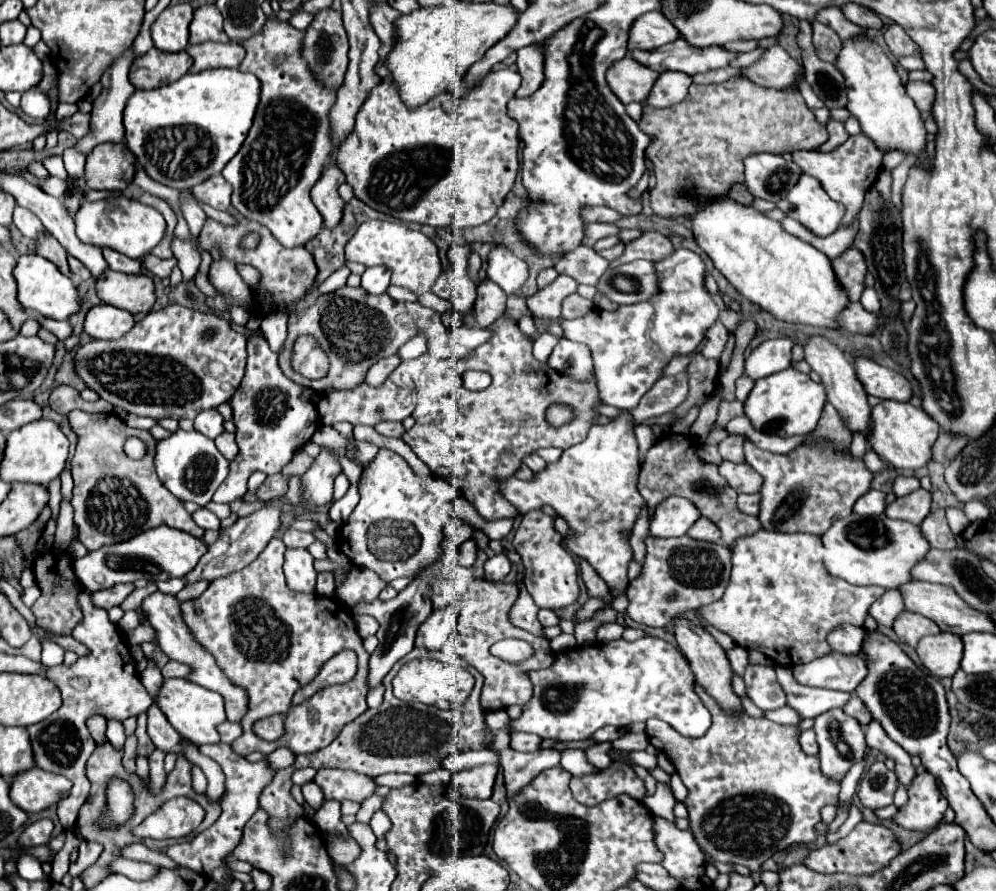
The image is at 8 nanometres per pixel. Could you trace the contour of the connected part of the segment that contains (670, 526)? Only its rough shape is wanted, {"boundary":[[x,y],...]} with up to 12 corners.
{"boundary":[[670,496],[656,508],[656,538],[684,536],[698,518],[690,500]]}

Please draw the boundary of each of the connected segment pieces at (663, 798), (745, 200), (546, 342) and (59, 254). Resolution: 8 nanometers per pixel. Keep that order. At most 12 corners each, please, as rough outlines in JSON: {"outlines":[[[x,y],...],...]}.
{"outlines":[[[658,782],[656,794],[642,804],[650,812],[674,822],[674,804],[668,784]],[[744,184],[730,188],[730,198],[742,204],[754,202]],[[556,336],[538,338],[534,342],[534,358],[548,362]],[[50,234],[36,236],[36,252],[54,262],[62,274],[72,276],[68,254]]]}

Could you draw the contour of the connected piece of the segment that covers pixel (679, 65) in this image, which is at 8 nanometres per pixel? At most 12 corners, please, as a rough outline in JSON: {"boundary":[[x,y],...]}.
{"boundary":[[684,38],[632,58],[656,72],[700,74],[736,54],[694,48]]}

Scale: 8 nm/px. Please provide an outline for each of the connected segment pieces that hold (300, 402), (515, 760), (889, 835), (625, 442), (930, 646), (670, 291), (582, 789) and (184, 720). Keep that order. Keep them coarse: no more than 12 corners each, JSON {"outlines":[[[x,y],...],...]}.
{"outlines":[[[248,336],[230,398],[238,456],[212,500],[278,474],[320,428],[304,386]],[[486,728],[488,750],[504,770],[508,798],[542,770],[558,766],[562,750],[514,752],[504,730]],[[860,822],[810,852],[816,872],[872,874],[898,856],[892,830]],[[622,412],[524,482],[520,514],[550,504],[612,596],[628,586],[646,500]],[[950,632],[918,642],[918,656],[934,676],[954,676],[962,638]],[[654,262],[650,302],[564,320],[598,396],[632,410],[718,322],[706,266]],[[630,766],[570,780],[572,796],[596,806],[614,796],[642,800],[644,782]],[[164,678],[156,704],[196,746],[220,742],[218,692]]]}

